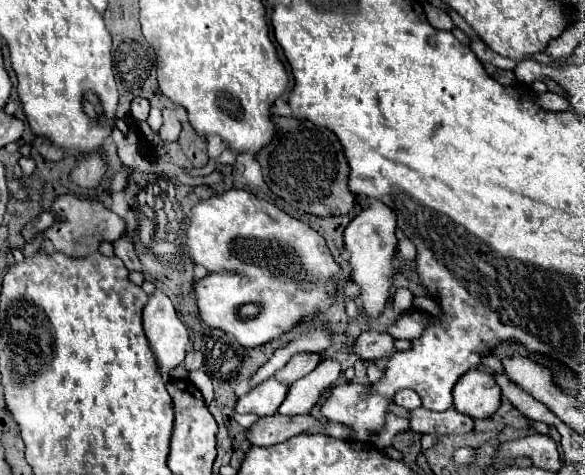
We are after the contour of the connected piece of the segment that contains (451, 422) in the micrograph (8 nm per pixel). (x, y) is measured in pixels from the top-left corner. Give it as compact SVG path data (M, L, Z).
M416 408L410 418L410 428L418 434L466 434L474 430L474 420L456 412L454 408L444 412L430 412L426 408Z

